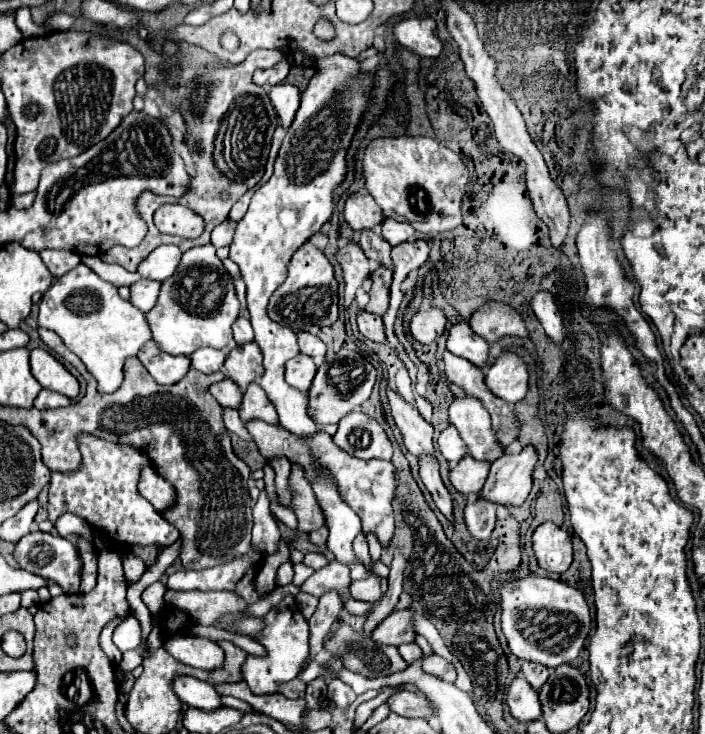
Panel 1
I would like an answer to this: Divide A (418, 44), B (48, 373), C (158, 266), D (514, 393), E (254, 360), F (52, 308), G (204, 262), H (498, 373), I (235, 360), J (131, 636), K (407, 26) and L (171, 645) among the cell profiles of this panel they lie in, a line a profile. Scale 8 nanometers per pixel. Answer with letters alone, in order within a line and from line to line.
A K
B
C
D H
E I
F
G
J
L

